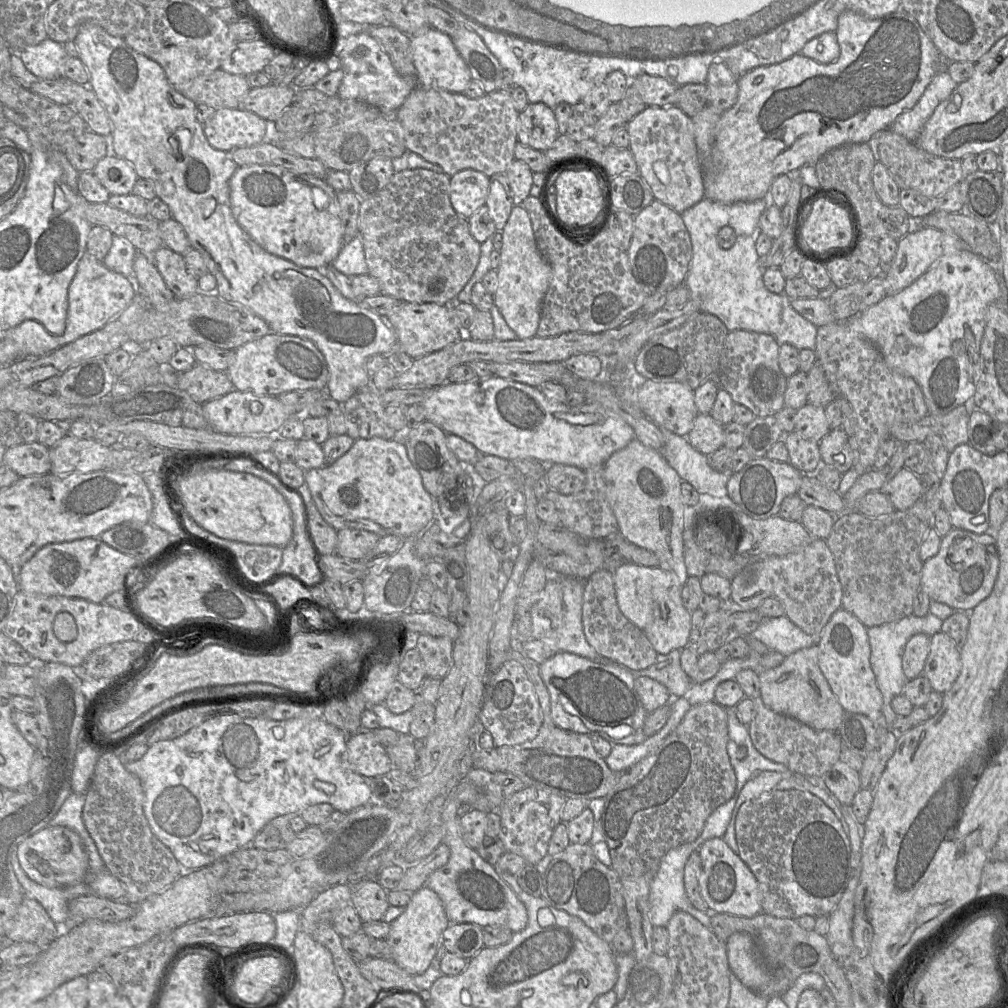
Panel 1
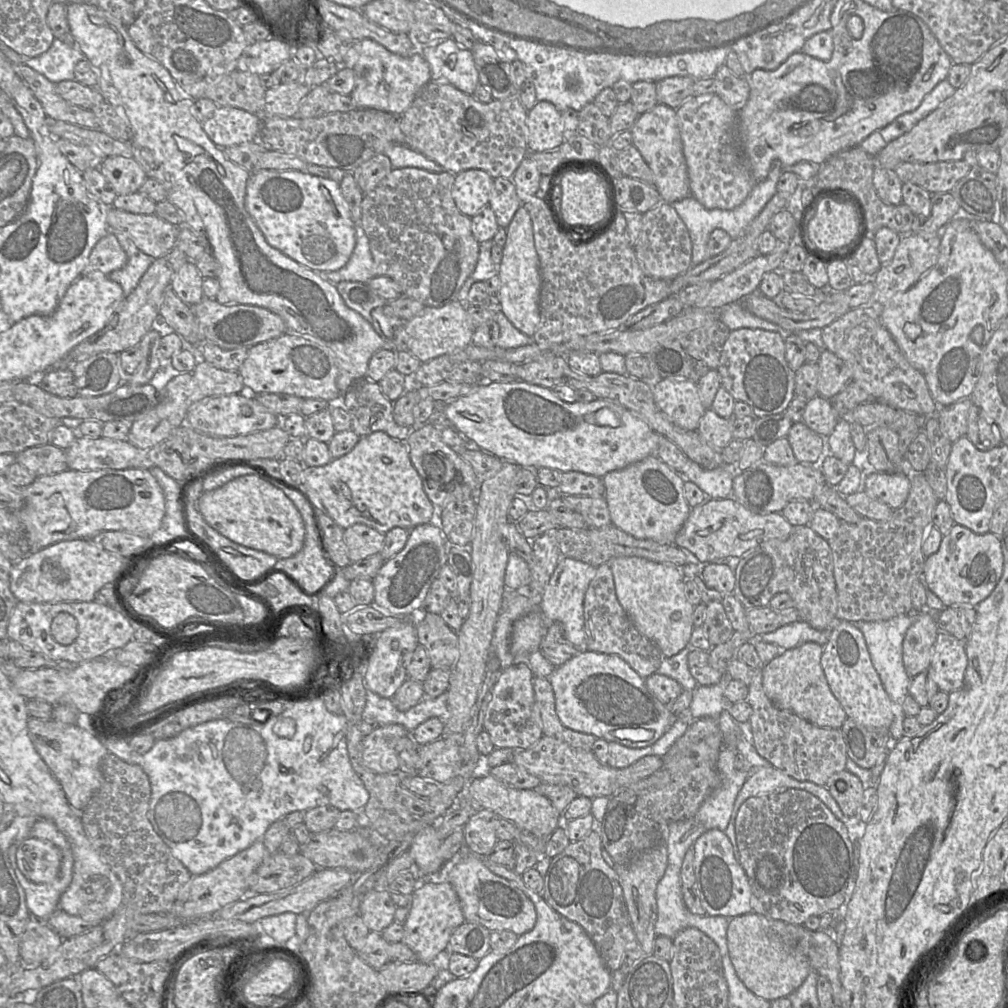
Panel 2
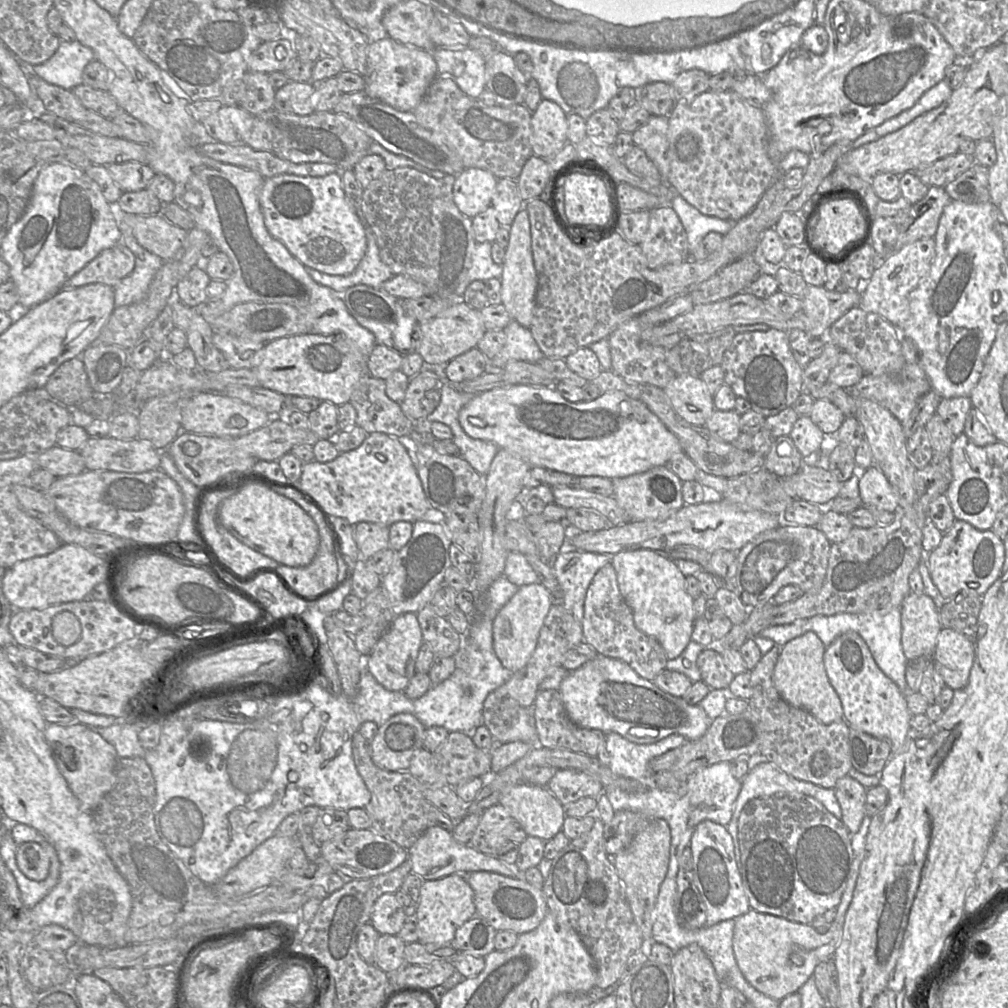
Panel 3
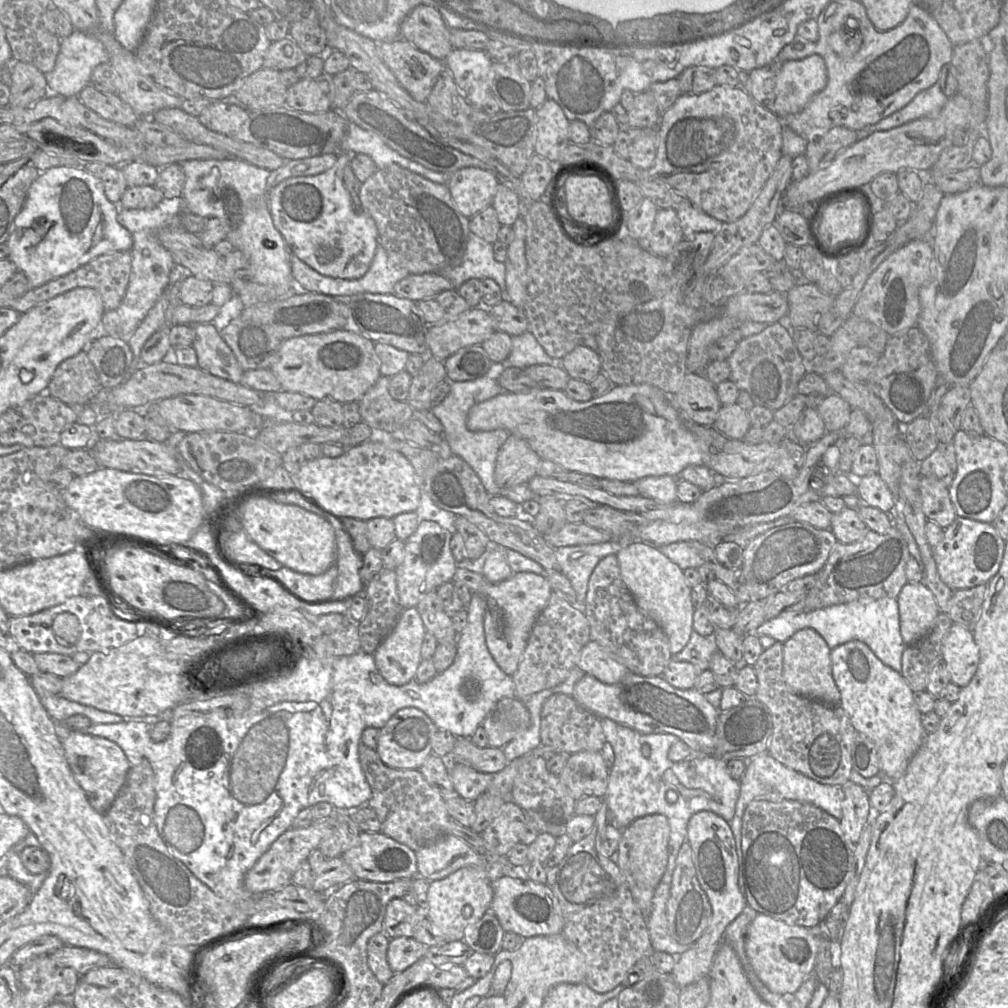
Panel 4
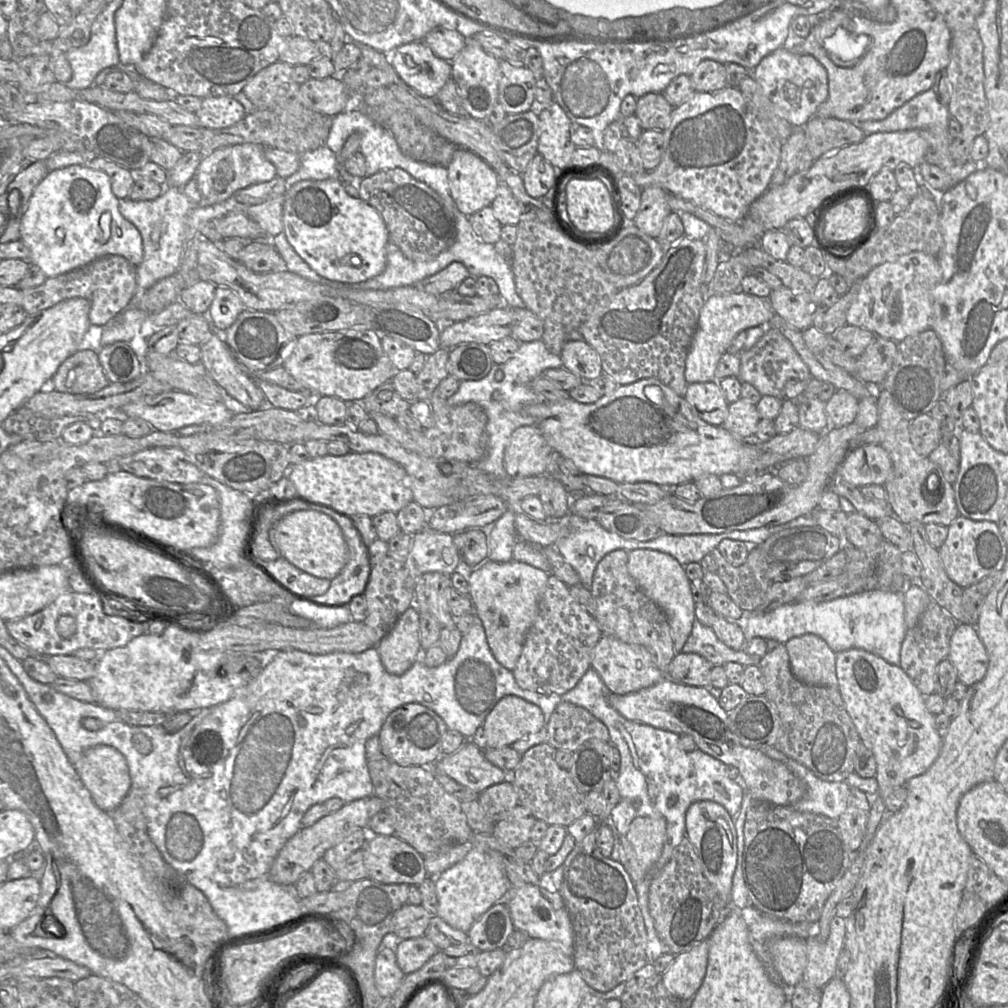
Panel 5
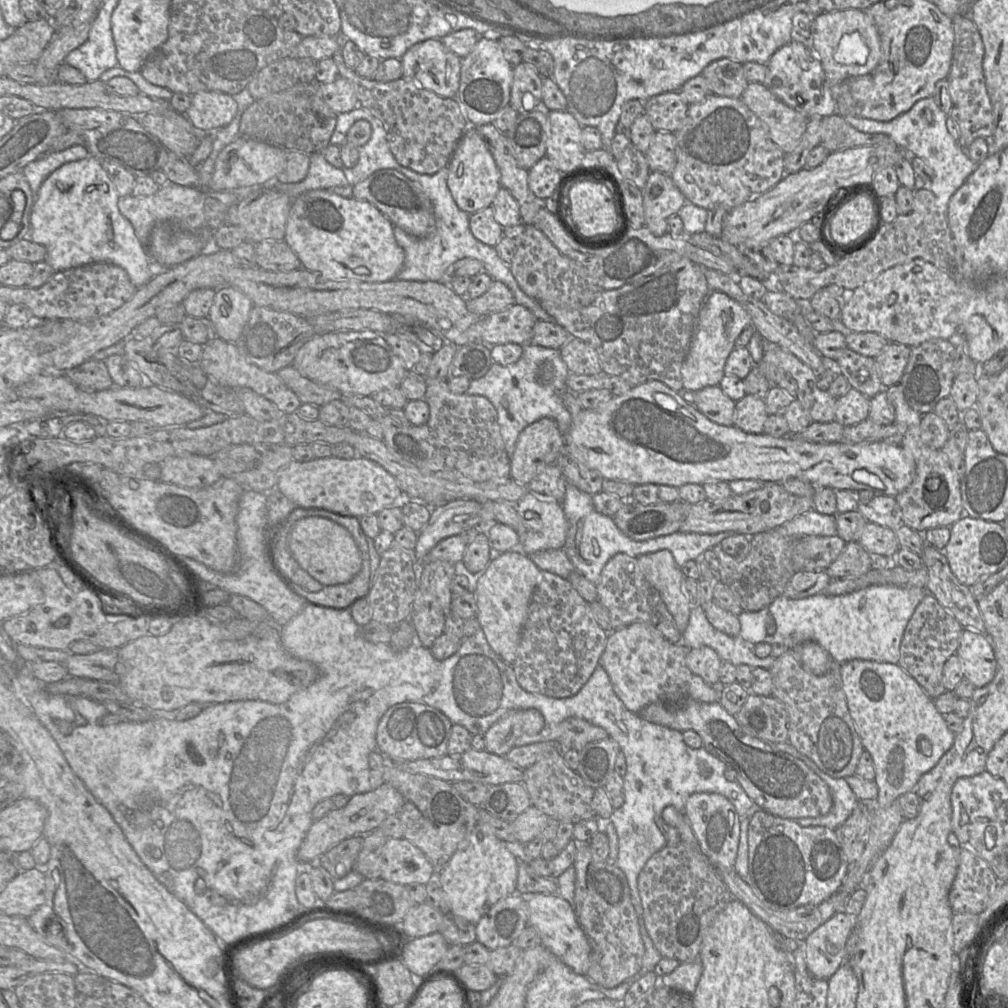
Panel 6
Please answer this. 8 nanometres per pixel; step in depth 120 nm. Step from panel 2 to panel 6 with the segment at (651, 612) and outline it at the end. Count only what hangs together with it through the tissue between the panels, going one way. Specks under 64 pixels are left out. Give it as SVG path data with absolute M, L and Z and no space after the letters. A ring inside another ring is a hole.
M659 550L637 557L647 581L658 590L682 634L689 621L692 604L685 594L684 575L669 550Z

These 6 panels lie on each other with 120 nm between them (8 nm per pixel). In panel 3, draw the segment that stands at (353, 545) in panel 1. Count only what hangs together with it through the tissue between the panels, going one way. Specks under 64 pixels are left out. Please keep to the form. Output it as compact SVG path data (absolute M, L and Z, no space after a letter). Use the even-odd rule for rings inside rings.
M359 522L353 527L360 559L367 560L378 551L389 548L388 526L372 522Z

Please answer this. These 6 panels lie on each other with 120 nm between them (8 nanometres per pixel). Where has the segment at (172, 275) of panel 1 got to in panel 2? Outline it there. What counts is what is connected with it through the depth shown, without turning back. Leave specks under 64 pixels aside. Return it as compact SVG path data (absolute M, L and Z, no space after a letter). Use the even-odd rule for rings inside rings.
M186 261L173 276L170 286L184 303L194 305L204 298L203 280L195 263Z

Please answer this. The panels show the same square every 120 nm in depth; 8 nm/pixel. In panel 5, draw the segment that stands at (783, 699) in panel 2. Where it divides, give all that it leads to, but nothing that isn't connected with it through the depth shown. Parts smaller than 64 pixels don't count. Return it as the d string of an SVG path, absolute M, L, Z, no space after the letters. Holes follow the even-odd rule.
M815 634L794 637L785 644L793 675L808 685L838 688L836 653Z

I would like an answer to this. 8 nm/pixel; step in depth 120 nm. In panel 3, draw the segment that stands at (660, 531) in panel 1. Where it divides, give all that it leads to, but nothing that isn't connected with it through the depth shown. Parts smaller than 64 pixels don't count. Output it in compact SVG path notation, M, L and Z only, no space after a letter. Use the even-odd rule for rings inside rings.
M667 465L623 478L612 479L613 497L627 513L630 522L664 520L685 504L682 497L682 481Z

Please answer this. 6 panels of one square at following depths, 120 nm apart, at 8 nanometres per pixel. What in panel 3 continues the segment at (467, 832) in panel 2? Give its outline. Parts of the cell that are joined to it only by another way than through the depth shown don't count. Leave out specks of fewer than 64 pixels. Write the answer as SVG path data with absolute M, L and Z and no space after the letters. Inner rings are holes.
M501 804L490 806L482 812L468 844L484 854L497 856L499 850L508 842L507 826L512 821L515 820Z

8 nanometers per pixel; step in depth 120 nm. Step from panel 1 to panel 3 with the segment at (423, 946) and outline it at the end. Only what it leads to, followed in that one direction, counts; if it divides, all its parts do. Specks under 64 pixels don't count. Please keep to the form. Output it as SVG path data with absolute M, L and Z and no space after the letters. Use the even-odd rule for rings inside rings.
M455 873L440 879L424 881L416 903L418 942L451 944L456 930L476 915L474 891L463 874Z

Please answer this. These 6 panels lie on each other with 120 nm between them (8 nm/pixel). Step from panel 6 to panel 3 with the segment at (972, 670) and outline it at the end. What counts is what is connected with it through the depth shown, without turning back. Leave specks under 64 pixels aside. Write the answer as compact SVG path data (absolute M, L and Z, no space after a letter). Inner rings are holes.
M942 628L933 652L933 662L947 687L959 690L967 685L973 660L972 639Z

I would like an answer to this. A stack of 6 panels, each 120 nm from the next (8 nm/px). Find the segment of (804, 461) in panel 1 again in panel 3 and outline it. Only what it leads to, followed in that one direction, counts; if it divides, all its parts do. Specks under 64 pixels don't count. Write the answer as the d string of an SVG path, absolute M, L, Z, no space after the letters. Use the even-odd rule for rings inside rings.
M809 415L797 419L789 436L804 459L812 459L818 455L823 441L827 438Z

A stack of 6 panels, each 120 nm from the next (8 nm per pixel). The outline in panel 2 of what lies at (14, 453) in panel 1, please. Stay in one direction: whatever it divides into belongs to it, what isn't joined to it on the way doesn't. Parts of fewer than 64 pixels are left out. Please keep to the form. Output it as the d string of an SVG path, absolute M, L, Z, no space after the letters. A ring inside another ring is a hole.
M50 443L23 450L16 455L16 461L36 477L49 476L68 469L65 450Z

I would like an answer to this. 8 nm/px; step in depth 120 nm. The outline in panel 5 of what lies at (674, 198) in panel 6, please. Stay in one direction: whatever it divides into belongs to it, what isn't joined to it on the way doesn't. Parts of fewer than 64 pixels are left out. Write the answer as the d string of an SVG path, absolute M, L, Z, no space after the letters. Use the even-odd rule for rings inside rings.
M648 186L642 189L641 203L632 223L645 234L658 238L666 217L672 212L668 204L669 193L658 186Z

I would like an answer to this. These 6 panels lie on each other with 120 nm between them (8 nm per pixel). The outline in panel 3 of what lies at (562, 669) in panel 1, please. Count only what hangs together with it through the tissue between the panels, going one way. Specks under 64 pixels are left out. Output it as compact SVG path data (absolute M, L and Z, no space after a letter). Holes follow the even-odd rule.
M601 654L570 671L562 680L559 692L575 724L605 734L616 732L636 744L655 743L672 734L696 740L706 733L712 722L698 704L690 705L682 697L662 691L652 681L640 677L627 663Z

